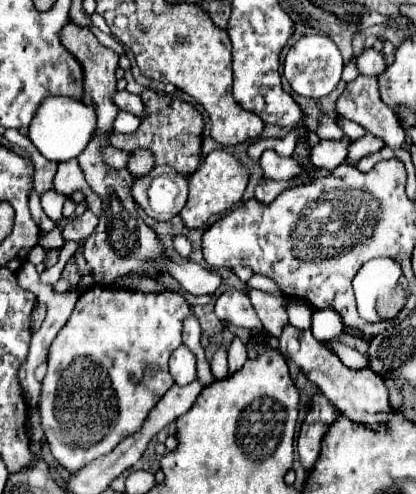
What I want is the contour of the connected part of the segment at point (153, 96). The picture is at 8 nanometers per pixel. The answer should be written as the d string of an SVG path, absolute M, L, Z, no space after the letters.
M144 90L140 98L144 102L146 116L142 118L138 130L132 134L112 134L110 144L124 152L132 152L136 148L148 148L154 152L158 164L170 164L184 176L196 172L198 166L202 164L202 132L204 132L202 114L192 104L180 98L168 94L158 96L156 90Z

